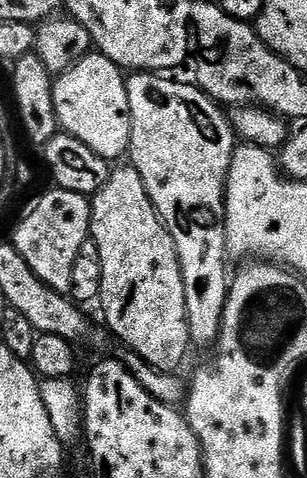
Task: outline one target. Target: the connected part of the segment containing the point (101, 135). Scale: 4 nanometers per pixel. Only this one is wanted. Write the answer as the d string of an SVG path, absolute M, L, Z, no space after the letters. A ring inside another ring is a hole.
M93 50L73 68L59 73L52 86L54 110L61 129L67 135L78 138L78 142L86 142L94 154L109 162L115 162L120 155L123 157L131 146L131 108L127 84L122 69L101 52Z

